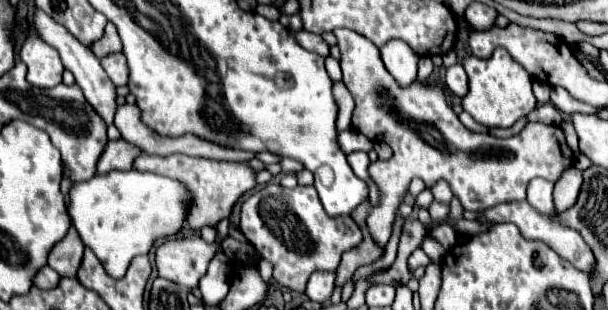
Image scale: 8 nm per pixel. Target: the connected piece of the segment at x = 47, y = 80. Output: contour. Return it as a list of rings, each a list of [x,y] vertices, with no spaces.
[[[26,37],[20,49],[20,59],[28,65],[28,83],[34,87],[48,89],[62,83],[64,65],[58,57],[58,51],[40,37]]]

